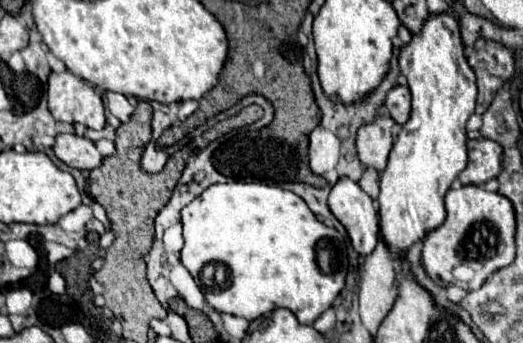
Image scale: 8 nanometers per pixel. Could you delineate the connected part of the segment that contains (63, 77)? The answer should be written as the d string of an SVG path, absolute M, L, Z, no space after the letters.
M69 71L49 75L49 111L57 121L81 123L89 129L105 127L101 95Z

